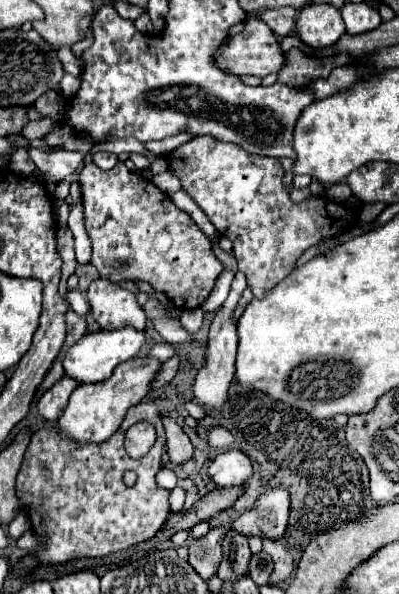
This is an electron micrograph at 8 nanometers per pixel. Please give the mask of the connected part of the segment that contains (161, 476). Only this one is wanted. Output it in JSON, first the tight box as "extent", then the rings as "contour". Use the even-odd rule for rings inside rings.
{"extent":[157,466,177,490],"contour":[[[163,466],[163,468],[159,470],[159,474],[157,474],[157,482],[159,482],[159,486],[163,486],[163,488],[167,488],[167,490],[173,490],[175,484],[177,484],[177,476],[175,476],[175,472],[173,472],[171,468]]]}

